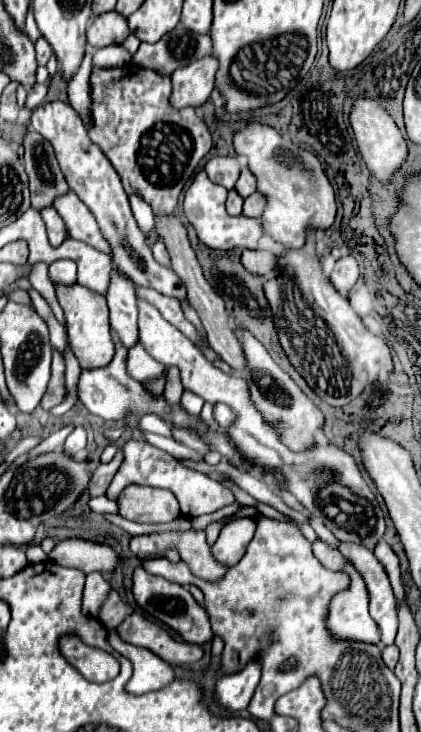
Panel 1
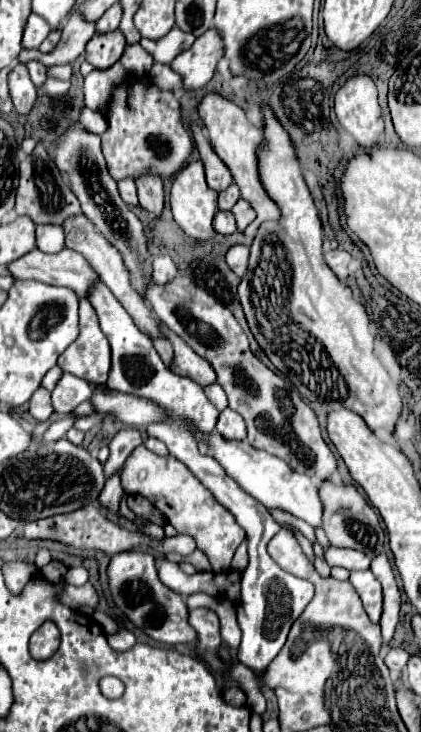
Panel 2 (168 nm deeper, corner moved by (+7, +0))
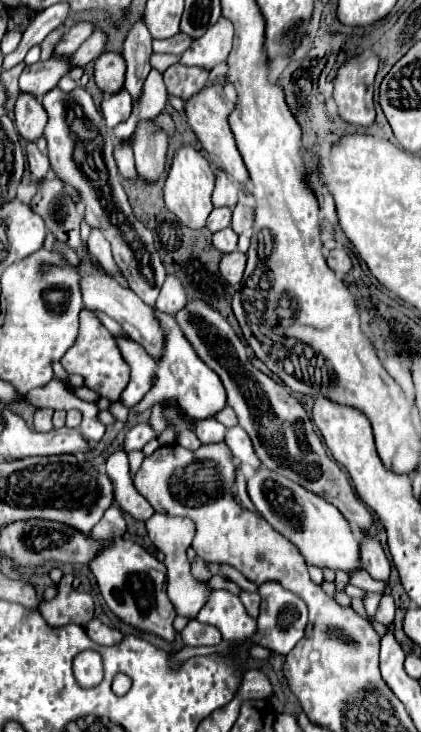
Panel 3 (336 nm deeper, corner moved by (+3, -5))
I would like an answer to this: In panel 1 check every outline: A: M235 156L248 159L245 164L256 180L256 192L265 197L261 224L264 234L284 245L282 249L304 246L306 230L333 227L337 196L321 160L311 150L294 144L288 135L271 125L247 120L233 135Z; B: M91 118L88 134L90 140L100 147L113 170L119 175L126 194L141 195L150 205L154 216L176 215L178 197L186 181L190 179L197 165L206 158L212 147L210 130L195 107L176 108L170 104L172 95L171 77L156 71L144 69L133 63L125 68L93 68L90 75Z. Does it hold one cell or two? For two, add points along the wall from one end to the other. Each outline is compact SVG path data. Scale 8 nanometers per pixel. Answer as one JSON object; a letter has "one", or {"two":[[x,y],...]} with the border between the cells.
{"A":"one","B":"one"}

